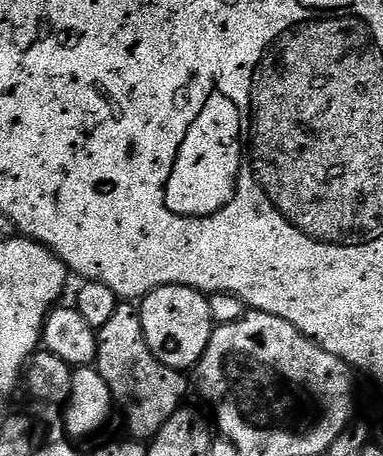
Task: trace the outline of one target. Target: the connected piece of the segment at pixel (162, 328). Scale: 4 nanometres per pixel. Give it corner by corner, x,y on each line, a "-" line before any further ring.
160,286
141,297
140,311
144,338
160,362
169,368
190,370
198,363
216,327
210,301
196,288
188,286

